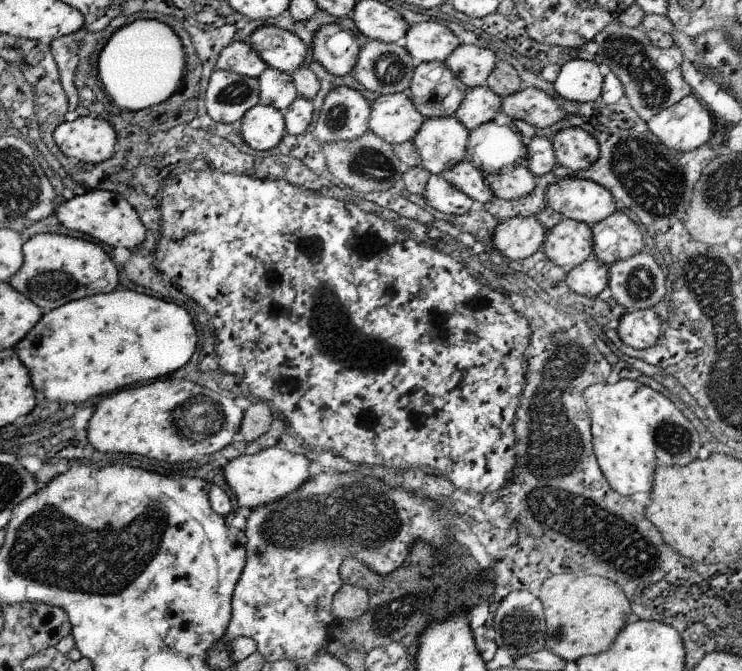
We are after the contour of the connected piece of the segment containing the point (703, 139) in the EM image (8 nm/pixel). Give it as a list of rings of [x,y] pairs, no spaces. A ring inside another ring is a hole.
[[[694,94],[655,114],[648,128],[670,151],[687,153],[708,143],[712,136],[712,113]]]

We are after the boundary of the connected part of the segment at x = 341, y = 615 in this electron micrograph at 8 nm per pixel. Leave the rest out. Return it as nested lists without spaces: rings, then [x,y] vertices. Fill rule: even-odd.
[[[343,583],[338,592],[333,595],[332,614],[334,618],[343,621],[363,615],[369,605],[368,598],[364,586]]]

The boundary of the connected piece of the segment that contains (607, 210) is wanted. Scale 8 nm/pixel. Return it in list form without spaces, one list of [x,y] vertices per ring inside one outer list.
[[[568,175],[546,187],[547,206],[564,219],[574,219],[589,226],[619,210],[615,198],[597,182]]]

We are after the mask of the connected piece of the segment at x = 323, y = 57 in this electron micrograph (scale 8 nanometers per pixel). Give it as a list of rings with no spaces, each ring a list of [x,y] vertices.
[[[336,23],[322,25],[314,33],[313,58],[330,74],[344,76],[352,72],[360,49],[354,33],[342,30]]]

